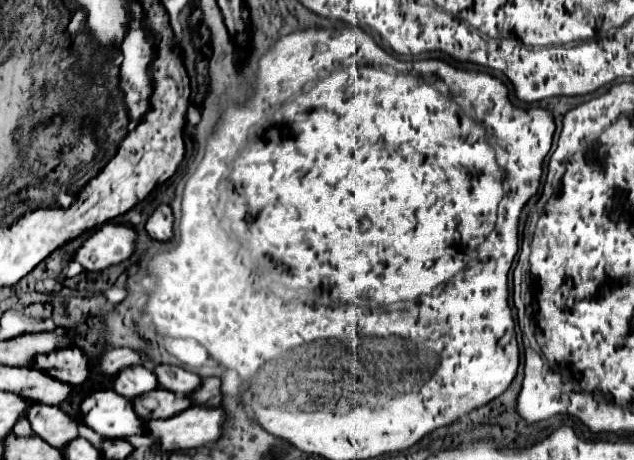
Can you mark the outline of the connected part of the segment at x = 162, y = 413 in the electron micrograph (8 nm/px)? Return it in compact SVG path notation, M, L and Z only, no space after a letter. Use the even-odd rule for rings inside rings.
M155 389L151 393L145 393L143 397L133 399L133 409L135 409L135 413L139 413L139 417L143 421L175 417L175 413L181 413L181 411L189 409L191 405L193 405L193 401L189 397L169 393L167 389Z

